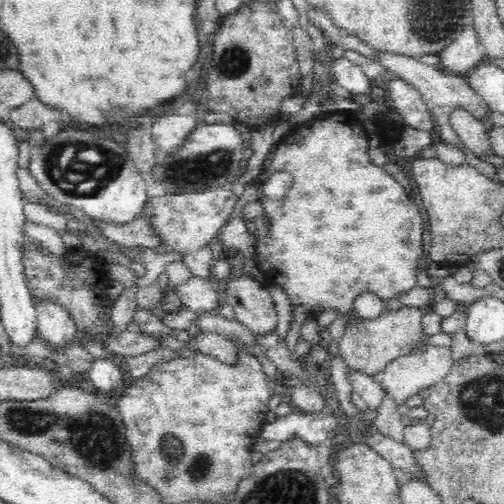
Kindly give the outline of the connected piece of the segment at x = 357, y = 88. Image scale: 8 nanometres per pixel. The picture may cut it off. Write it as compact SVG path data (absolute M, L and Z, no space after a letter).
M346 57L336 59L330 71L333 80L354 95L366 95L372 88L371 80L366 76L362 67Z

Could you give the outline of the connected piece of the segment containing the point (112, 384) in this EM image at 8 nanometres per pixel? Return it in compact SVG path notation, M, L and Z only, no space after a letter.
M95 358L88 376L95 388L107 393L121 393L129 382L125 370L108 358Z

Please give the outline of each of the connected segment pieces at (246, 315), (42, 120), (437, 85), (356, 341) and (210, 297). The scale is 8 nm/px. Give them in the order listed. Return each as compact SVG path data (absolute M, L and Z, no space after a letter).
M242 273L226 284L226 301L235 312L235 319L254 334L266 334L275 330L276 308L265 283Z
M36 97L27 100L21 107L11 109L9 118L20 128L40 130L45 124L52 121L59 121L60 111L46 105Z
M373 49L372 52L374 52L374 56L376 56L375 60L386 68L388 75L400 77L418 89L418 92L420 92L420 95L422 95L422 98L426 101L432 120L438 129L438 141L443 141L448 145L460 145L459 137L449 121L450 113L455 108L468 109L468 111L474 114L474 117L480 119L480 121L484 118L484 114L488 112L489 106L476 94L476 91L469 85L465 76L448 73L442 70L440 66L430 66L412 56L382 52L376 49Z
M404 305L400 310L384 309L382 314L375 319L362 317L352 319L337 342L339 353L351 370L372 376L383 371L392 360L426 346L420 341L424 338L421 325L424 315L418 307Z
M192 276L181 287L174 287L174 290L184 306L198 314L217 313L221 304L218 302L220 295L204 278Z

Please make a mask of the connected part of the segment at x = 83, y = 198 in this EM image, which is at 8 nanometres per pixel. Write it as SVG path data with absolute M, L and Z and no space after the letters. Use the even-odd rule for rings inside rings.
M67 126L66 131L62 130L52 142L44 142L43 146L39 148L31 148L28 170L48 193L48 196L62 204L68 204L72 208L81 210L96 221L126 224L141 216L146 202L149 200L148 191L143 174L136 169L124 144L108 140L92 130L78 130L78 128ZM86 144L88 146L102 146L102 148L110 150L110 152L105 152L106 161L110 163L110 170L116 174L106 174L108 170L105 166L89 168L89 163L76 161L75 157L79 148L88 147Z

